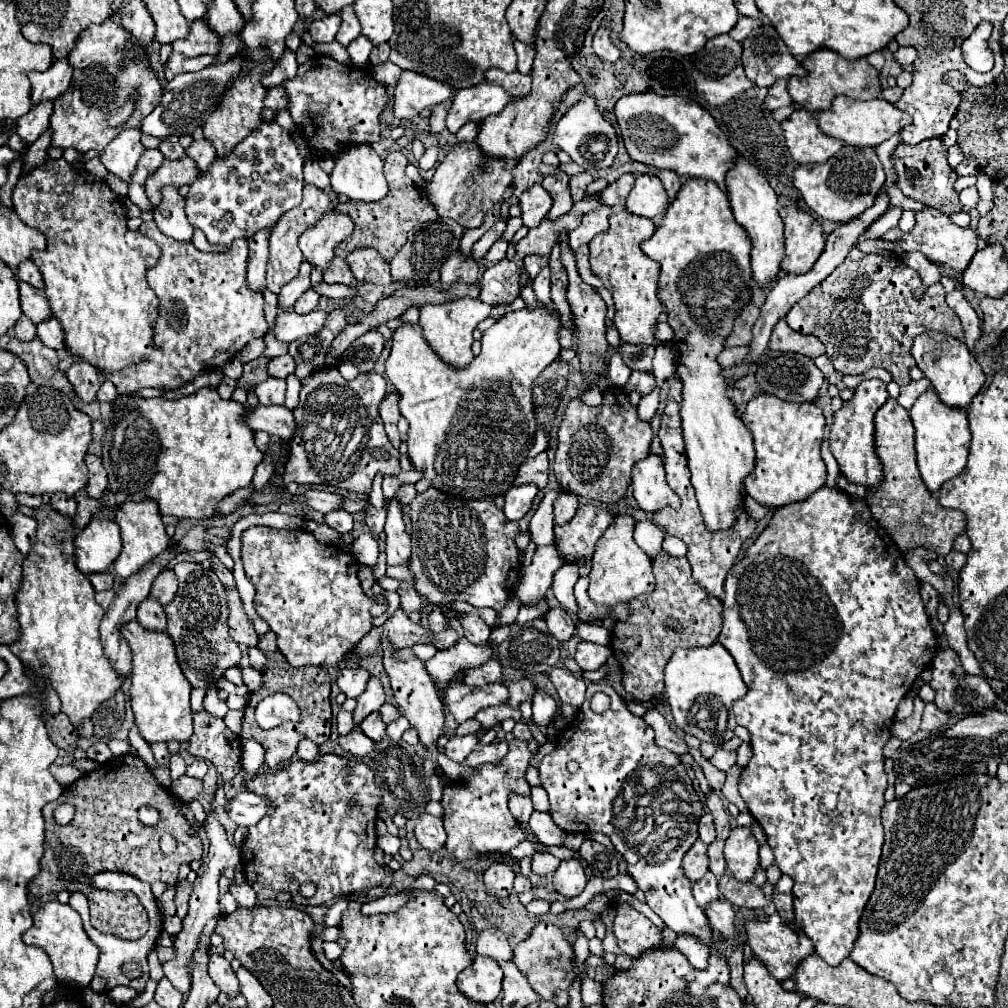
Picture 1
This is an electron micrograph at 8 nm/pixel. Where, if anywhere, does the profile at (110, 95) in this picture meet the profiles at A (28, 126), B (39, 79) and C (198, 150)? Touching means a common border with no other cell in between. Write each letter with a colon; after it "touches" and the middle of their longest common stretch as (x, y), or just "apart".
A: touches (51, 114)
B: touches (70, 81)
C: apart

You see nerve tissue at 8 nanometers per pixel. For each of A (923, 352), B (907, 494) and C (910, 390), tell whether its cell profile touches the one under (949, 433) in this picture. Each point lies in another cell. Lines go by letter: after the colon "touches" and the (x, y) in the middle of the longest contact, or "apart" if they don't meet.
A: touches (943, 401)
B: touches (916, 455)
C: touches (918, 397)

